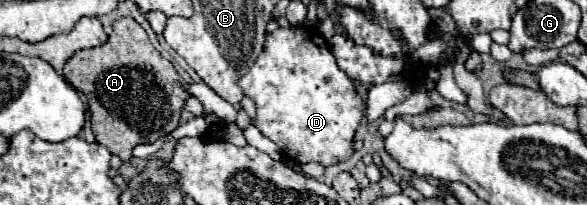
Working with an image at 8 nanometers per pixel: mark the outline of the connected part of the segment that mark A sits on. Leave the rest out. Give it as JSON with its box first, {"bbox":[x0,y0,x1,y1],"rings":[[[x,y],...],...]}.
{"bbox":[64,17,188,161],"rings":[[[130,17],[112,25],[108,41],[100,47],[76,51],[64,65],[64,77],[86,95],[90,121],[96,141],[112,155],[128,161],[132,147],[154,143],[158,137],[174,131],[188,93],[180,89],[180,75],[150,43],[146,31]]]}

